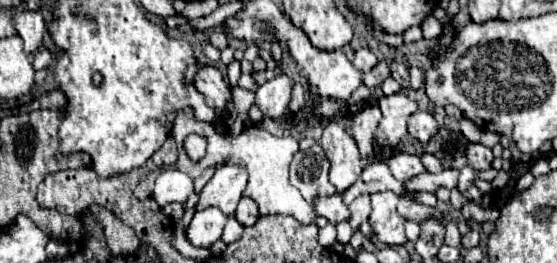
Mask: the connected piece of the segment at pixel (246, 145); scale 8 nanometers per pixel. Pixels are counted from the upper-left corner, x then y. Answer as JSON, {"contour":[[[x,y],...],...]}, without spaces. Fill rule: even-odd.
{"contour":[[[183,109],[173,125],[171,135],[177,141],[179,147],[179,159],[175,163],[175,167],[183,173],[187,173],[191,179],[197,179],[209,165],[217,165],[223,159],[227,159],[231,165],[241,165],[249,174],[249,182],[243,192],[243,196],[251,197],[257,205],[259,205],[259,213],[261,215],[289,215],[295,217],[295,221],[299,221],[299,225],[311,225],[315,223],[315,209],[301,197],[301,193],[289,183],[289,165],[291,165],[291,157],[295,155],[295,151],[299,149],[299,141],[295,137],[273,137],[267,131],[261,131],[257,127],[251,127],[249,131],[241,131],[239,137],[229,139],[227,135],[217,135],[213,131],[213,127],[209,123],[199,123],[193,119],[193,111],[191,109]],[[189,133],[199,133],[207,137],[207,153],[199,163],[189,161],[189,157],[183,153],[183,139]]]}

